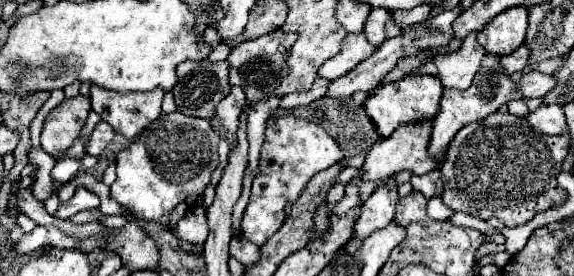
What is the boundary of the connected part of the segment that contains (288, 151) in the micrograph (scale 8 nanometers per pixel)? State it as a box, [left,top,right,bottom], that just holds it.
[242,115,344,245]

